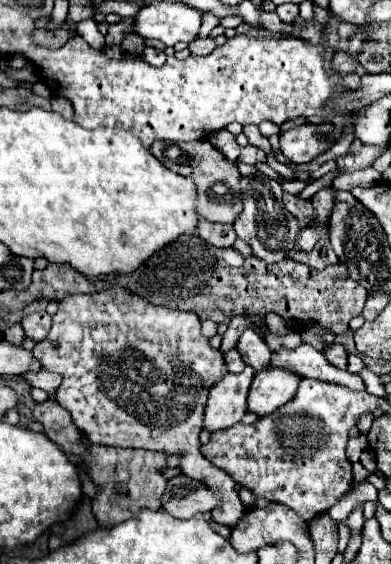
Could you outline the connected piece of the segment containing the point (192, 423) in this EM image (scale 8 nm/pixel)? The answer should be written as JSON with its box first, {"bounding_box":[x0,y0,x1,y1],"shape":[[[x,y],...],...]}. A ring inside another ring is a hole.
{"bounding_box":[32,286,244,528],"shape":[[[120,286],[90,296],[72,294],[58,302],[58,312],[52,316],[50,334],[46,340],[34,346],[32,354],[42,364],[42,368],[46,368],[48,372],[58,372],[62,376],[62,384],[54,398],[62,408],[70,412],[72,422],[86,434],[90,442],[114,448],[144,448],[164,452],[168,456],[180,456],[178,468],[182,470],[182,474],[194,478],[196,482],[204,484],[208,490],[214,490],[224,498],[222,506],[212,510],[212,520],[230,528],[236,526],[238,518],[242,518],[244,514],[236,482],[230,478],[230,474],[202,456],[198,442],[208,392],[228,370],[222,354],[218,350],[212,350],[208,338],[202,336],[200,318],[196,314],[148,304],[144,298],[138,298]],[[144,364],[152,364],[152,368],[156,370],[140,370]]]}

